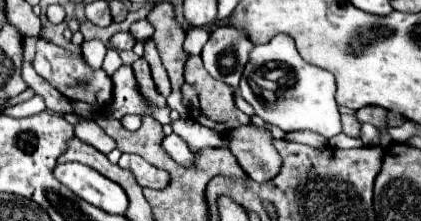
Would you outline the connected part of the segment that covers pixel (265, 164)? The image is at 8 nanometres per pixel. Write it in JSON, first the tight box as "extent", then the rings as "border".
{"extent":[229,125,281,181],"border":[[[243,125],[229,137],[231,153],[253,181],[273,179],[275,171],[281,169],[281,157],[271,139],[271,133],[257,125]]]}

